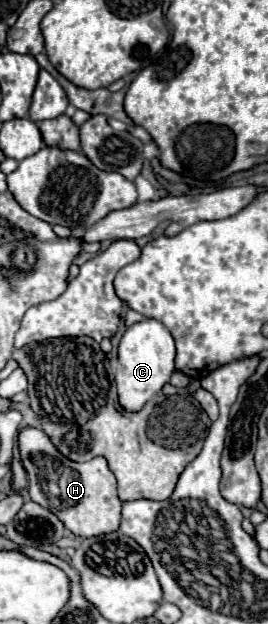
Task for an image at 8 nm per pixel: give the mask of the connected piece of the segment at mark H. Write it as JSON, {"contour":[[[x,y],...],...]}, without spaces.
{"contour":[[[24,427],[18,431],[18,451],[30,477],[30,497],[44,505],[46,493],[48,509],[66,525],[66,529],[82,539],[118,531],[122,501],[118,499],[116,477],[108,469],[108,461],[104,457],[74,463],[68,457],[62,457],[50,437],[46,437],[46,433],[38,427]]]}

